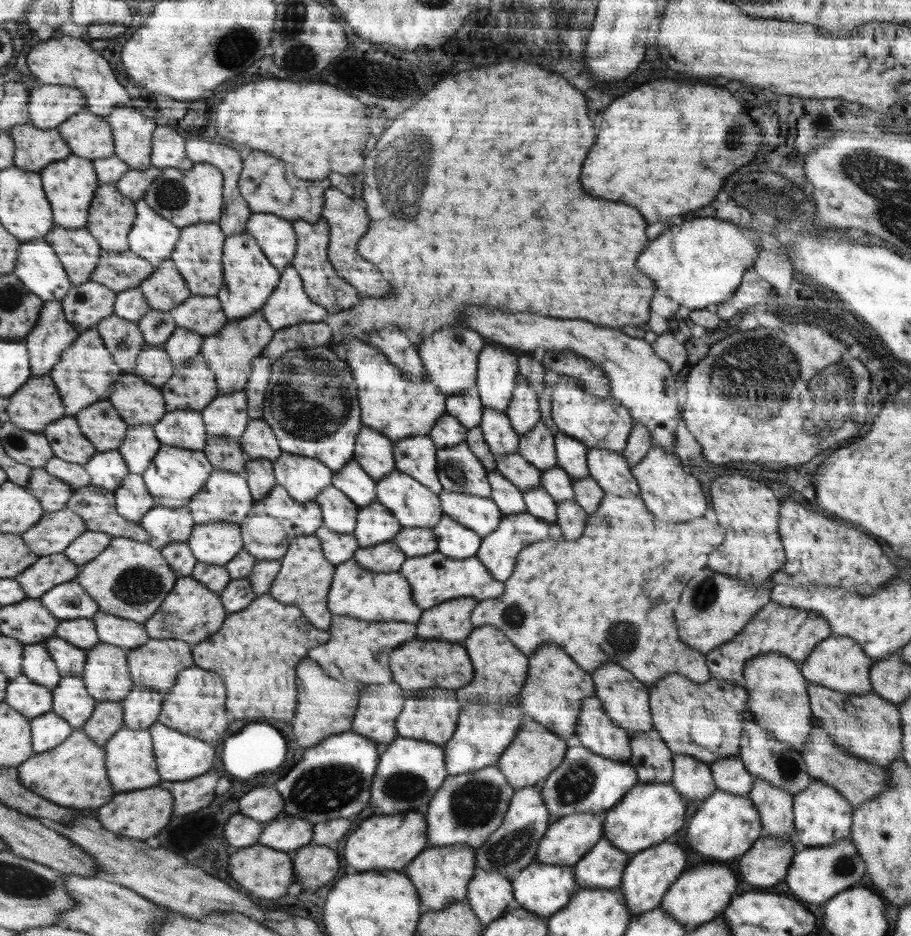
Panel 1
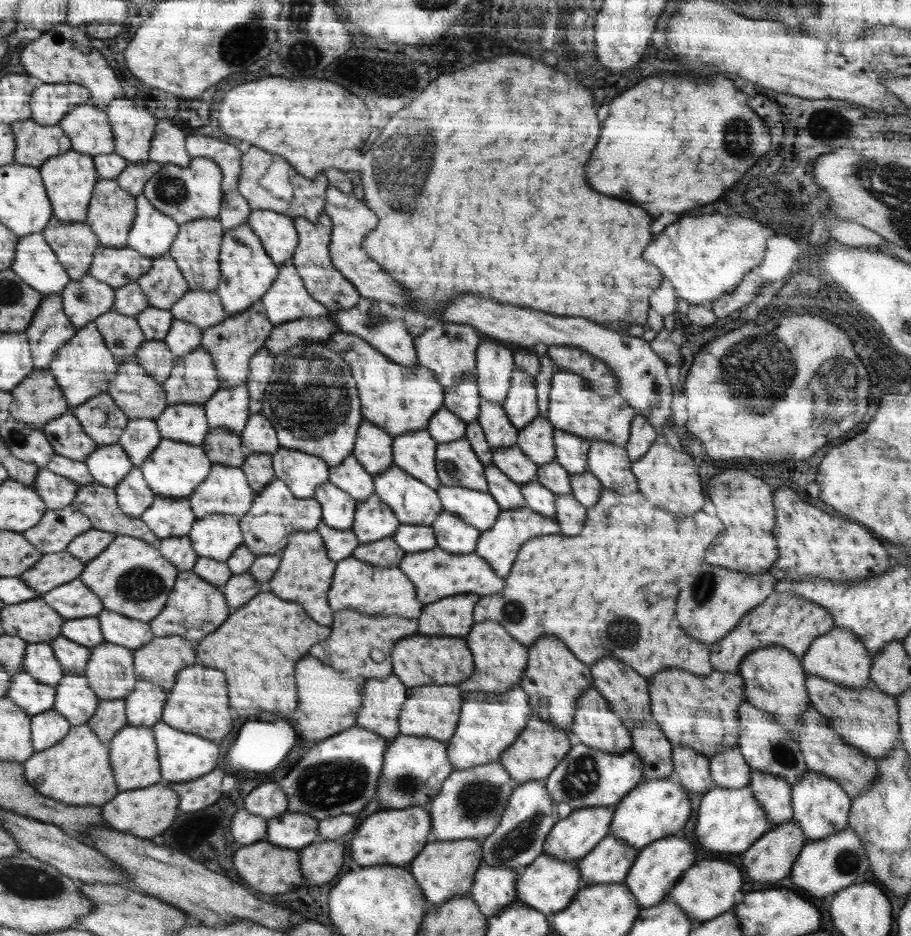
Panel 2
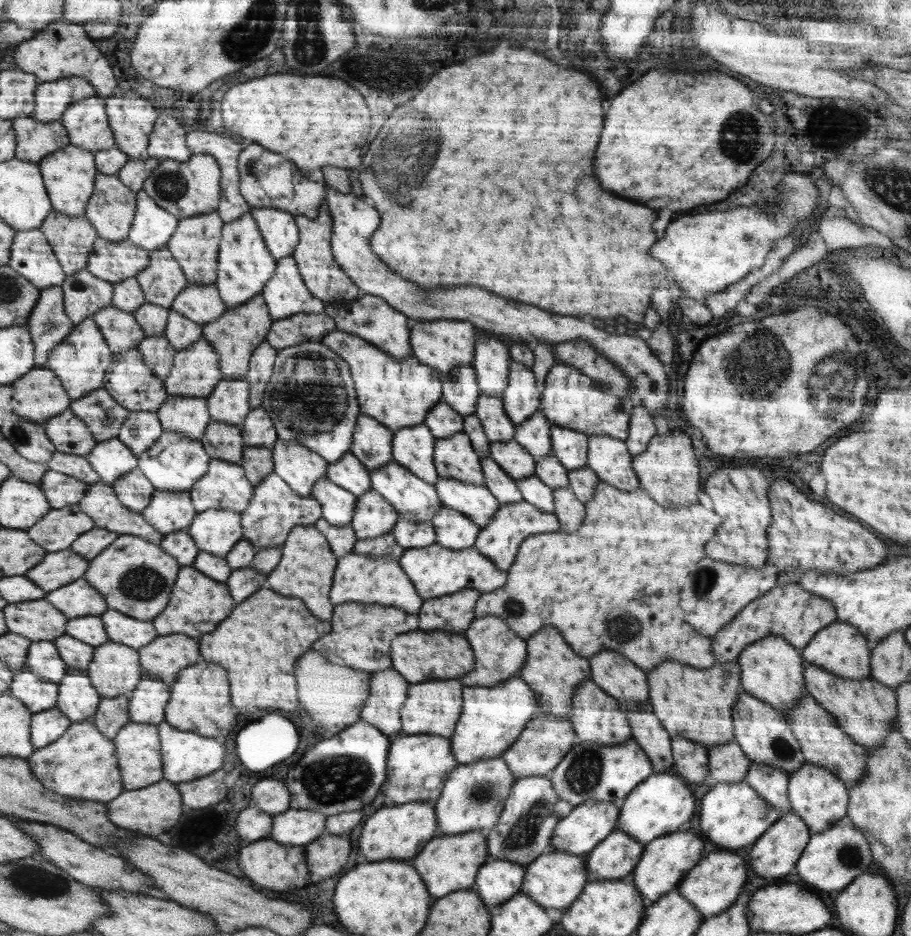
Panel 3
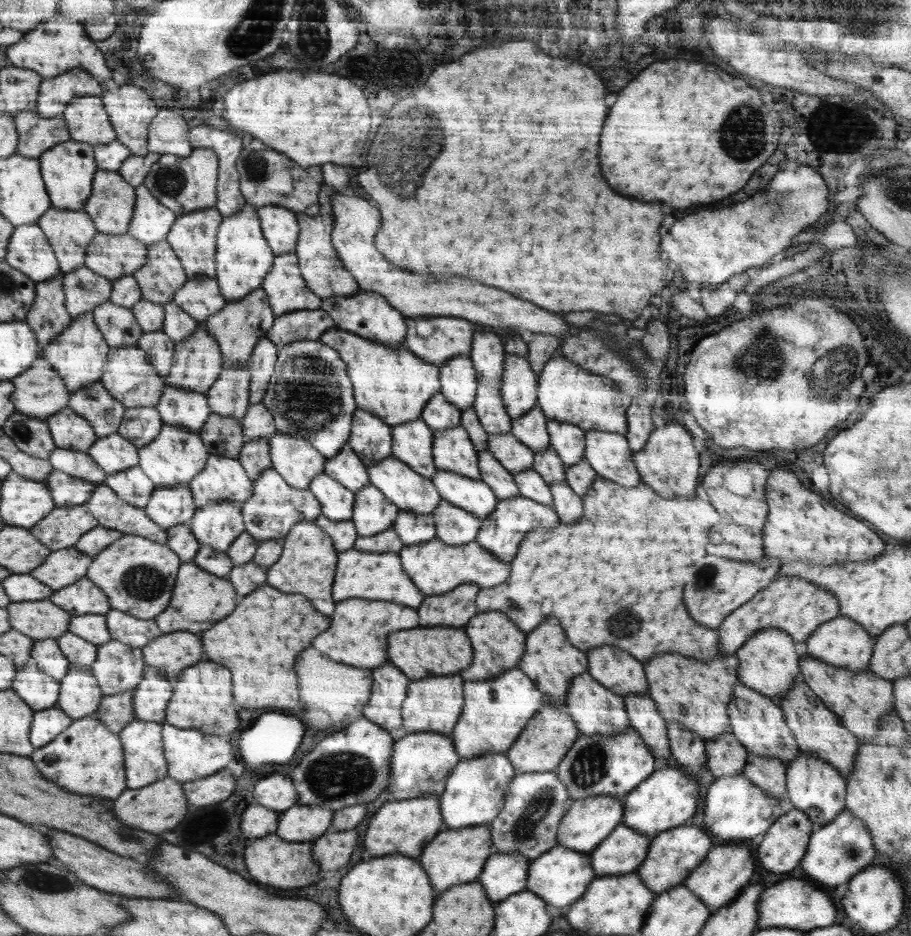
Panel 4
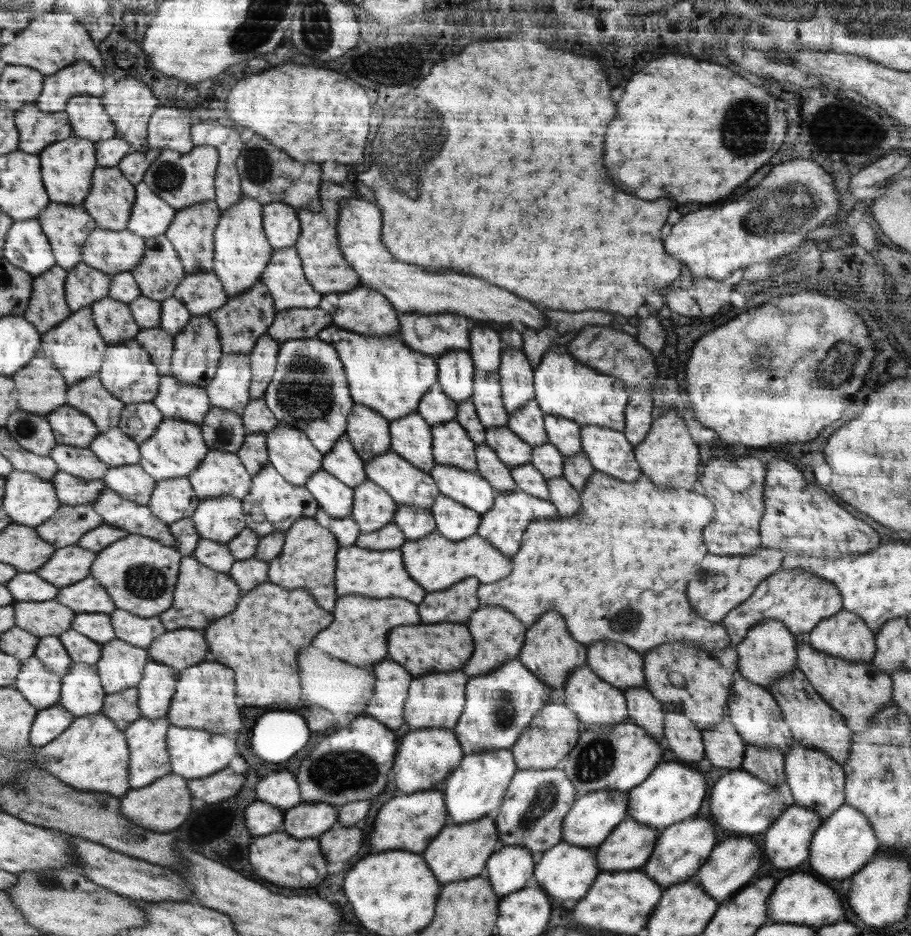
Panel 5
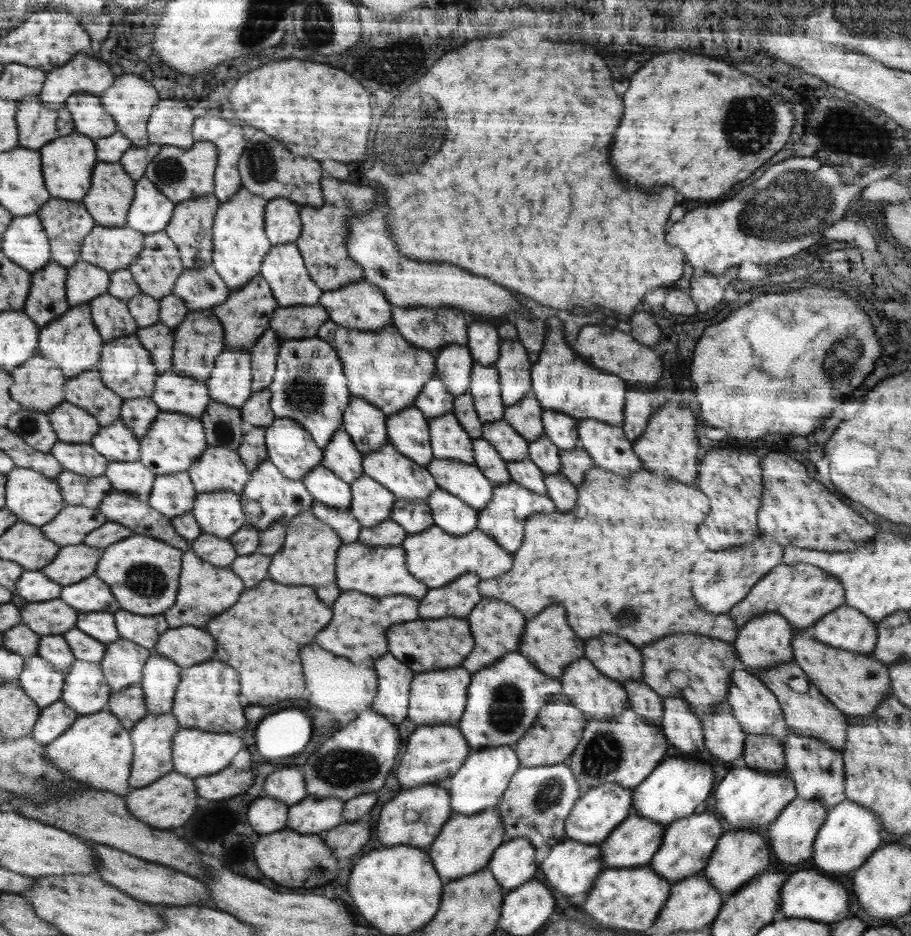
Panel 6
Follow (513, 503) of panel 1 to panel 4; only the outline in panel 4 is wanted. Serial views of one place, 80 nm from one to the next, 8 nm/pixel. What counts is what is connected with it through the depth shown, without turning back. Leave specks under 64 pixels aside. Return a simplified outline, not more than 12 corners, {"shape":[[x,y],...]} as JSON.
{"shape":[[479,452],[481,479],[502,500],[520,495],[514,475]]}

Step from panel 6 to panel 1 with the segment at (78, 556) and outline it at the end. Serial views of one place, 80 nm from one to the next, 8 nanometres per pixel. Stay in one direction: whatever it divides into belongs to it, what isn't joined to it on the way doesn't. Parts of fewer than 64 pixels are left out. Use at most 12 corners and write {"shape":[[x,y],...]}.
{"shape":[[63,552],[41,556],[16,580],[28,598],[76,580]]}

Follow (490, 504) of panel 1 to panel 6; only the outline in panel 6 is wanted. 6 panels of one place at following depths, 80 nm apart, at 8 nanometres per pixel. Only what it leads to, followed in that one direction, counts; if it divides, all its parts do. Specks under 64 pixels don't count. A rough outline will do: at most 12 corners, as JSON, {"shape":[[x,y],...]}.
{"shape":[[435,459],[441,489],[481,511],[495,485],[475,464]]}

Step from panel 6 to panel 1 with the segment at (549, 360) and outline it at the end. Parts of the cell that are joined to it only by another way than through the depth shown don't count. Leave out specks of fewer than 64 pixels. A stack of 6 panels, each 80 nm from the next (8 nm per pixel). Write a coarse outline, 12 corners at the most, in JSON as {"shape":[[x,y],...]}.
{"shape":[[560,375],[551,417],[560,432],[623,452],[630,411]]}

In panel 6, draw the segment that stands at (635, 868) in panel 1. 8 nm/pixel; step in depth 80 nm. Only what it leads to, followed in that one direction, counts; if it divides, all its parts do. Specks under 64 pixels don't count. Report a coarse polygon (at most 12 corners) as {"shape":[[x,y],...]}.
{"shape":[[710,812],[666,826],[648,863],[671,884],[702,873],[723,835]]}

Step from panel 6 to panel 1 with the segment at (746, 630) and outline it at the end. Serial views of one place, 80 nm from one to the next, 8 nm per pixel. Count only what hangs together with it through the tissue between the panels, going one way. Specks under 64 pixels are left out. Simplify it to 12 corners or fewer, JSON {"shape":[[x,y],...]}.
{"shape":[[785,654],[745,664],[748,711],[774,740],[804,750],[808,682]]}

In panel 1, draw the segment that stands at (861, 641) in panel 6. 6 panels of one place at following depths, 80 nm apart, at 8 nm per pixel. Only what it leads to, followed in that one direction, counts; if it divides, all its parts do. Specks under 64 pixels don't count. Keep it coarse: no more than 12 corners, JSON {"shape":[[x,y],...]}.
{"shape":[[830,635],[799,666],[810,684],[873,692],[874,660],[849,636]]}

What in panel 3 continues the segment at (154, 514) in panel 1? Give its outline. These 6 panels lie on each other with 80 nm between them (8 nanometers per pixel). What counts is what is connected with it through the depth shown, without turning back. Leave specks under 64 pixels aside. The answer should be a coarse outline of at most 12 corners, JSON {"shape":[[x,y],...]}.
{"shape":[[155,491],[143,517],[163,535],[197,515],[189,491]]}

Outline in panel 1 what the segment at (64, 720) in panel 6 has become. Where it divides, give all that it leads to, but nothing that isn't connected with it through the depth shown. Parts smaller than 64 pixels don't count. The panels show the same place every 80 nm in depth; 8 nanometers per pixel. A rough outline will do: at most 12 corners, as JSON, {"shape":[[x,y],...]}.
{"shape":[[55,712],[30,720],[35,754],[67,741],[74,727]]}

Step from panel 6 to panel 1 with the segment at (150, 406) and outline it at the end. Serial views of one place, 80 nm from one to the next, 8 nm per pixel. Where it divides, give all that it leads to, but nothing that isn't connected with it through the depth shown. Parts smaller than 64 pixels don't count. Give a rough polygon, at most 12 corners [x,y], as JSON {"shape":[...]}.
{"shape":[[154,426],[128,428],[118,449],[129,472],[142,474],[162,443]]}

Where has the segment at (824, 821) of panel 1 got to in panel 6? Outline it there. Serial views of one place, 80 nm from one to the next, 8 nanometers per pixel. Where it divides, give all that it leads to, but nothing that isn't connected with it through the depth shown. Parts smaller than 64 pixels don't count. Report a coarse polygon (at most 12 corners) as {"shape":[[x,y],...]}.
{"shape":[[787,730],[797,796],[827,811],[845,799],[843,753]]}

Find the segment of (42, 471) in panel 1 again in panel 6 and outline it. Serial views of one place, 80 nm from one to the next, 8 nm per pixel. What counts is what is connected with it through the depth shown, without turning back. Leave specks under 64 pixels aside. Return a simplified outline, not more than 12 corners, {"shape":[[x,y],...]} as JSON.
{"shape":[[63,469],[59,483],[68,505],[98,509],[113,490],[104,475]]}

